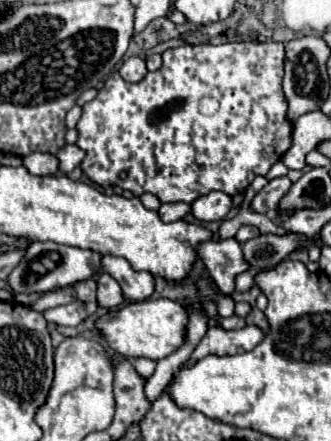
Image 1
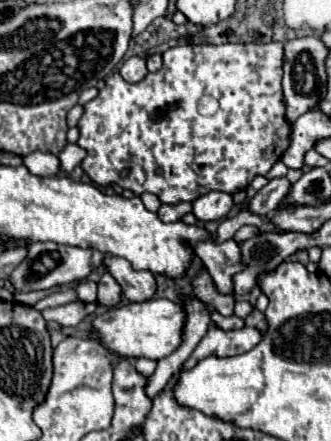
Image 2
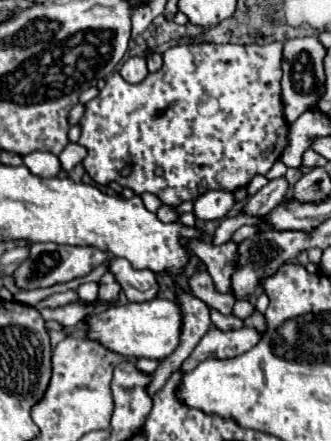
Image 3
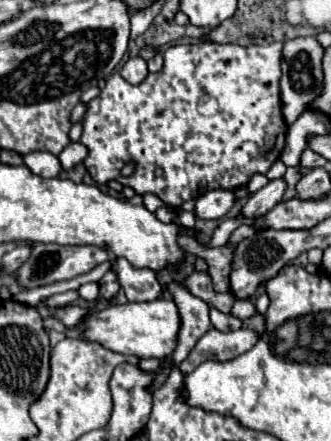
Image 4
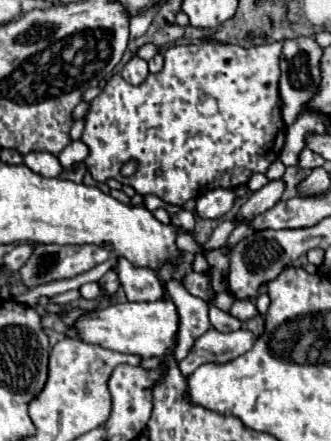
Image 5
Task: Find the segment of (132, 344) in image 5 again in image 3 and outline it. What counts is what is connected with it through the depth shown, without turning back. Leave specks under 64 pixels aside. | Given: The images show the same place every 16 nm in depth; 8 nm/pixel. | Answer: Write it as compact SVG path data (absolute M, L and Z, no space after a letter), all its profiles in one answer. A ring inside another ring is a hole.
M156 298L148 302L110 306L106 312L94 314L90 320L88 336L92 340L98 340L102 346L106 346L116 354L160 360L170 356L178 348L182 324L184 324L184 316L180 306L172 300Z

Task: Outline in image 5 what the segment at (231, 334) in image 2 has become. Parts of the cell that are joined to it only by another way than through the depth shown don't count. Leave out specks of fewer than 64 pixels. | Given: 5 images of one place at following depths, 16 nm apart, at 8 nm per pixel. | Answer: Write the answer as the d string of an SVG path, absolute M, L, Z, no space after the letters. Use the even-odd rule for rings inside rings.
M210 328L204 336L200 336L190 350L190 354L178 364L184 376L192 374L204 362L228 362L244 352L248 352L256 342L256 334L250 330L236 330L236 332L218 332Z

